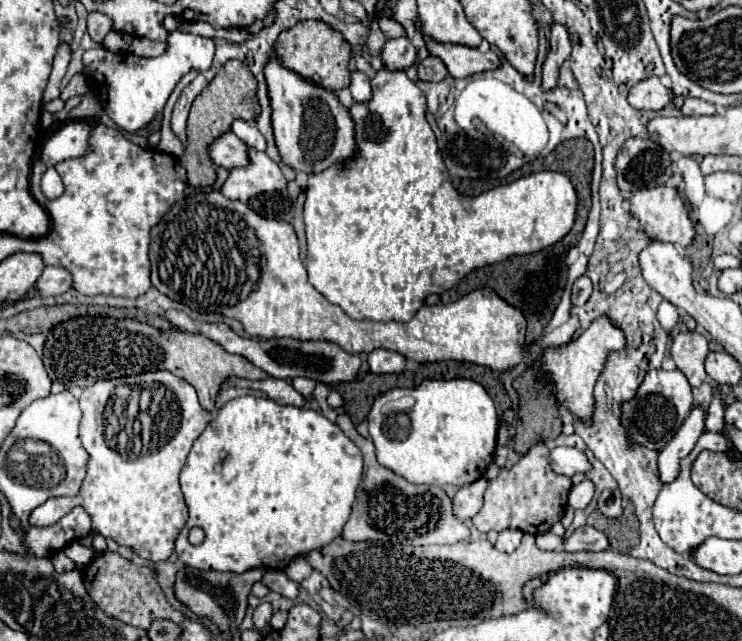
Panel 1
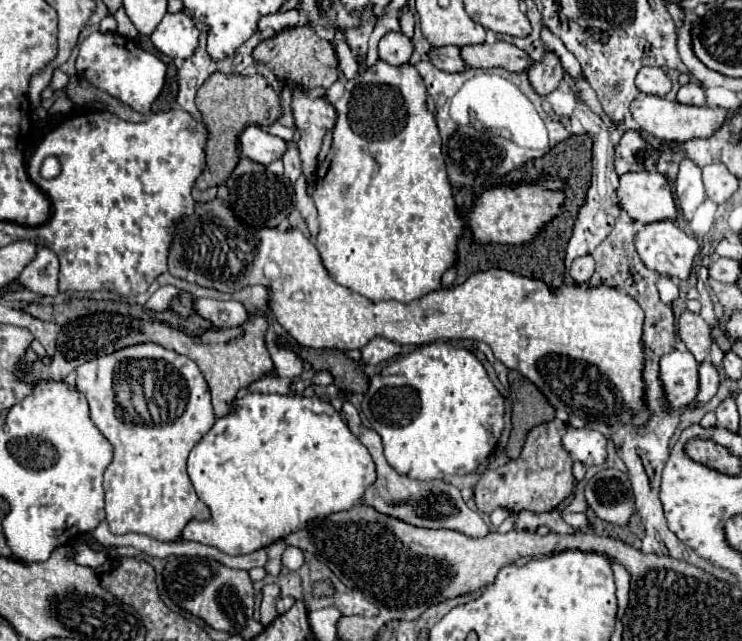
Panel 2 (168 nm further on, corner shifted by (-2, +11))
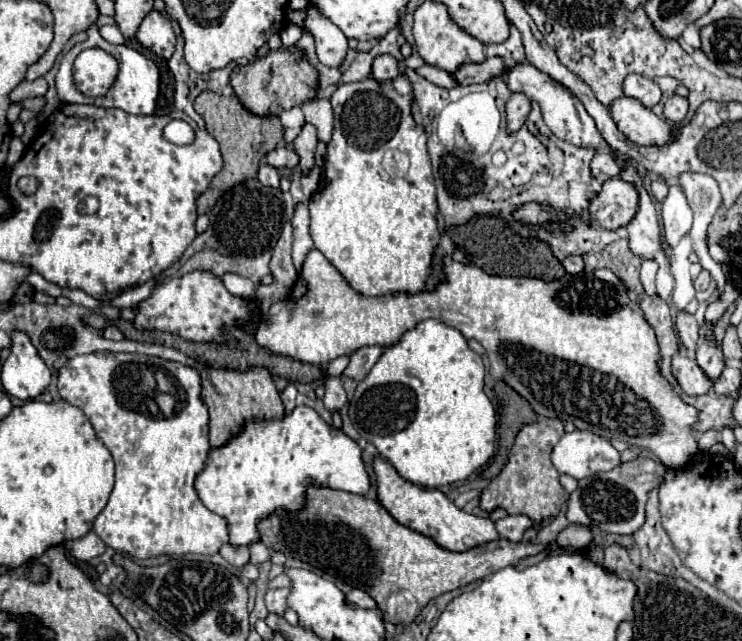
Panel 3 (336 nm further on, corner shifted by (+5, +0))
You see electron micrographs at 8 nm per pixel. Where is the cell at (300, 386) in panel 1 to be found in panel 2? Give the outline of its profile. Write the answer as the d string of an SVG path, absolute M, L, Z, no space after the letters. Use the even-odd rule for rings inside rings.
M213 199L209 203L197 203L195 207L195 213L185 217L181 223L177 223L177 231L175 231L175 239L173 239L173 247L169 251L169 273L175 275L175 277L181 277L181 279L187 279L191 283L199 283L203 287L213 287L213 289L219 289L219 291L225 291L225 293L231 293L235 289L241 289L245 285L253 285L253 283L261 283L265 287L271 287L271 313L273 317L277 319L277 323L291 335L297 339L299 345L303 347L313 347L313 349L363 349L373 337L385 337L389 341L395 341L399 345L423 345L423 343L431 343L435 339L451 339L451 341L457 341L457 339L473 339L473 341L485 341L489 343L489 347L493 349L493 355L497 361L501 361L505 367L509 369L521 369L521 375L527 377L529 381L533 381L537 385L537 389L547 397L547 401L559 409L559 411L567 411L569 415L577 415L581 417L585 423L599 423L599 425L609 425L609 427L615 427L615 425L647 425L647 421L651 419L651 411L645 403L645 385L643 385L643 319L645 319L645 313L643 309L639 307L639 303L615 289L615 287L609 287L609 285L595 285L591 287L589 283L575 283L571 281L569 285L561 285L557 289L551 289L545 281L541 279L535 279L535 277L523 277L523 275L517 275L517 273L511 273L511 271L505 271L505 269L487 269L487 271L479 271L479 273L473 273L465 283L457 285L457 287L451 287L451 289L439 289L439 291L431 291L411 303L399 303L399 301L367 301L367 297L339 285L325 269L321 257L319 257L319 251L317 247L301 233L301 231L283 231L279 233L277 229L259 229L253 233L253 229L241 225L233 211L227 207L227 203L223 203L221 199ZM269 265L275 265L279 269L279 275L277 277L269 277L265 273L265 269Z

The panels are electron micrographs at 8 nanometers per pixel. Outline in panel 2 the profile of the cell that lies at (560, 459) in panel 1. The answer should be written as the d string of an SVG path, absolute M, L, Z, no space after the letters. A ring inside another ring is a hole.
M567 427L563 447L573 461L581 461L587 467L601 465L607 459L607 437L595 429Z

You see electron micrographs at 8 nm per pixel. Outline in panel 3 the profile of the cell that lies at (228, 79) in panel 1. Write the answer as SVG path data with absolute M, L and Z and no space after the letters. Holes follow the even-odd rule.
M202 92L194 100L194 110L204 118L206 130L220 144L220 152L222 152L222 158L224 158L222 170L212 178L208 190L204 194L200 194L198 200L196 200L198 214L204 214L216 204L216 200L228 188L256 176L258 166L264 160L266 152L274 150L278 146L278 142L282 142L282 124L280 124L278 116L256 116L256 114L252 114L240 102L240 98L236 94L222 96L222 94L216 94L216 92Z

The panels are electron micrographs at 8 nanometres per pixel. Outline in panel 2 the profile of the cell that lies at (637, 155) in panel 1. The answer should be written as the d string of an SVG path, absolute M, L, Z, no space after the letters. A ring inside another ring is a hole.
M625 131L615 145L615 171L617 175L629 171L655 171L657 151L639 135L639 131Z

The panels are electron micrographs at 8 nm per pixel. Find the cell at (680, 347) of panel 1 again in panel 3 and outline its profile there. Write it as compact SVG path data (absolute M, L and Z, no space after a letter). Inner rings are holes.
M680 312L676 316L676 330L680 334L680 340L682 344L686 346L688 352L694 352L696 350L696 342L698 342L698 324L694 320L692 314L686 314L686 312Z

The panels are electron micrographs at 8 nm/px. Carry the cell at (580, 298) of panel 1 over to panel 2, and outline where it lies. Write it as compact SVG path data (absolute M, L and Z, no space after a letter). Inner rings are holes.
M583 255L583 257L577 257L571 265L571 277L577 281L577 283L587 283L593 275L593 269L595 269L595 263L593 263L593 257L591 255Z

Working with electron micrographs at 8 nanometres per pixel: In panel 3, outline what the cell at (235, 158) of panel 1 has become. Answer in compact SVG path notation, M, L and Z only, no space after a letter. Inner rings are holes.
M278 146L274 148L272 152L266 154L266 162L274 168L292 168L298 164L296 160L296 152L294 150L288 150L286 146Z

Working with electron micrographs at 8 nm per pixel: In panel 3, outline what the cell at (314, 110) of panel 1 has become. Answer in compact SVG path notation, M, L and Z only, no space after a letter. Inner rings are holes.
M304 124L302 126L302 132L296 136L296 140L294 140L294 150L296 150L296 154L300 156L300 170L302 170L302 174L306 176L312 168L314 168L314 164L316 164L316 160L314 160L314 152L316 152L316 146L318 146L318 138L316 138L316 128L312 126L312 124Z

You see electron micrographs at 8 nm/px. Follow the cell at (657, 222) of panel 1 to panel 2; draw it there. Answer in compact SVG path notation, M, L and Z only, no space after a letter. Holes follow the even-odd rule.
M657 171L625 173L617 187L619 207L639 223L675 219L677 207L665 175Z

